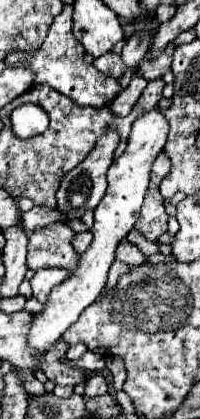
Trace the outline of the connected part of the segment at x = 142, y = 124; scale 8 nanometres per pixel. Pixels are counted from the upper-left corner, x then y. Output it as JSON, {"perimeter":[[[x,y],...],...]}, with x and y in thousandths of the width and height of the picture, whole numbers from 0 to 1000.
{"perimeter":[[[795,258],[735,267],[715,282],[685,286],[685,296],[665,296],[625,363],[585,382],[565,382],[565,391],[545,396],[545,411],[535,411],[545,444],[535,444],[515,477],[475,496],[485,530],[455,544],[455,554],[465,554],[455,587],[415,601],[405,630],[385,635],[385,649],[365,649],[315,678],[275,683],[255,692],[215,745],[195,745],[175,754],[175,768],[145,792],[145,821],[175,835],[215,840],[255,821],[275,821],[285,807],[305,807],[305,797],[355,773],[385,768],[395,749],[445,726],[465,726],[485,716],[485,706],[505,702],[505,692],[525,687],[545,640],[575,621],[575,597],[585,597],[595,578],[665,549],[665,539],[685,530],[685,516],[695,516],[695,501],[705,501],[705,487],[715,487],[715,473],[735,458],[735,439],[745,439],[755,391],[795,372],[795,363],[815,358],[825,334],[835,334],[835,315],[845,315],[845,296],[805,277]]]}

